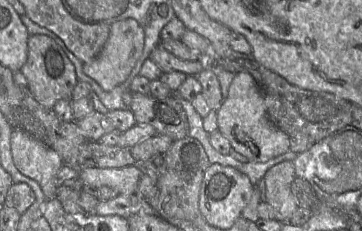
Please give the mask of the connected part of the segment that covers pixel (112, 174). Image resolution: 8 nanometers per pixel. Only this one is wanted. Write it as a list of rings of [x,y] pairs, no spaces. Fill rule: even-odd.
[[[137,164],[121,168],[85,167],[79,172],[79,178],[93,186],[108,186],[117,190],[118,195],[137,192],[142,169]]]

